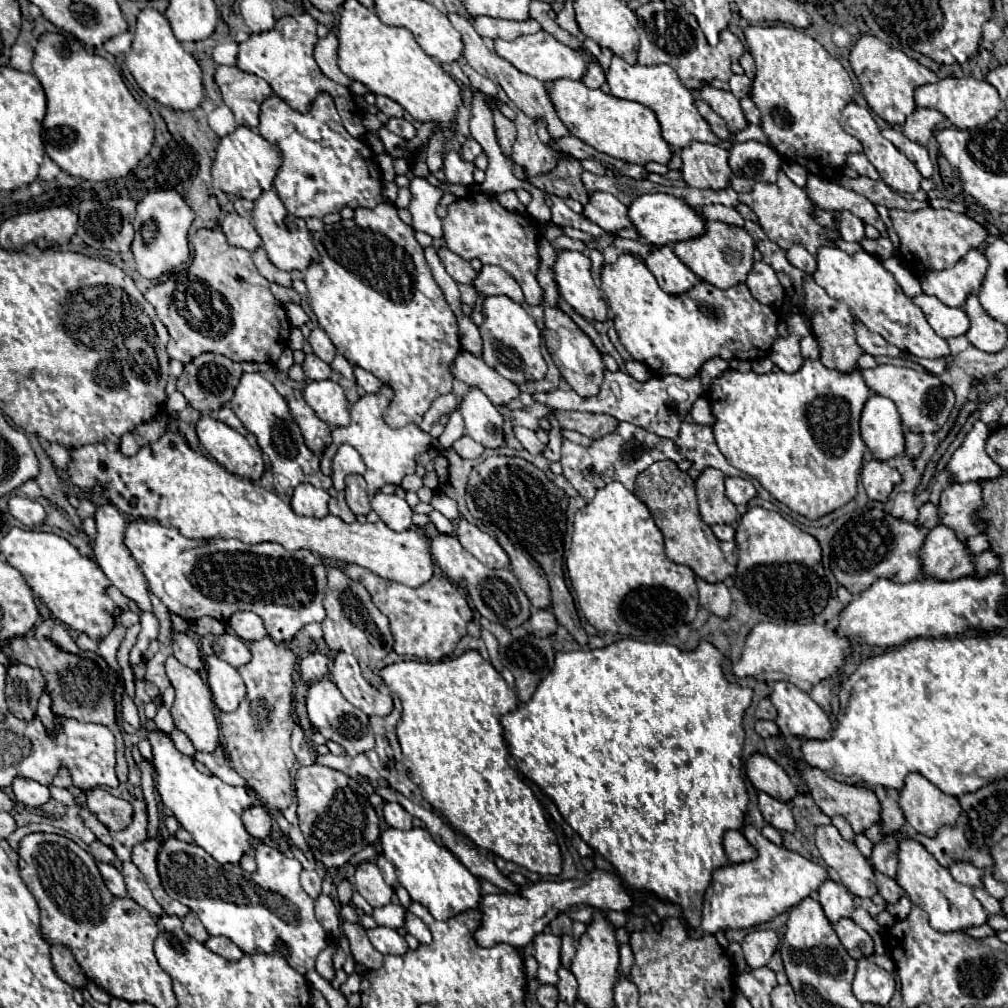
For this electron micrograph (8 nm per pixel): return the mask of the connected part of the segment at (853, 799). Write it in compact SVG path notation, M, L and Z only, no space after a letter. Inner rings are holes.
M809 765L801 767L799 771L801 771L803 779L809 783L811 791L813 791L813 799L815 799L815 803L821 807L821 811L825 815L829 815L829 817L835 817L835 815L845 817L851 823L855 833L865 833L871 825L879 823L881 805L879 805L879 799L877 799L877 795L873 791L869 791L865 787L849 787L845 783L837 783L835 779L829 779L823 771L817 771L817 769L809 767Z

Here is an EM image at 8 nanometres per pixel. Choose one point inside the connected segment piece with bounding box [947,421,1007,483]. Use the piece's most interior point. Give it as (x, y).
(970, 462)

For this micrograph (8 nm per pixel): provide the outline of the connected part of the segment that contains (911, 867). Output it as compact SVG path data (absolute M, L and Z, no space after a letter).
M903 837L899 839L899 849L897 849L897 883L905 889L905 893L909 895L911 903L921 907L931 921L931 927L941 931L941 933L951 933L951 931L965 931L969 927L979 927L987 921L987 911L983 909L983 905L975 899L973 891L963 885L957 883L949 869L939 865L937 859L933 859L933 855L915 839Z

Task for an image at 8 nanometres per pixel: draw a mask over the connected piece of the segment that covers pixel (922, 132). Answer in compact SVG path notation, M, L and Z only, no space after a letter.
M917 107L905 121L903 125L903 133L907 139L919 143L919 145L927 145L929 137L933 135L935 125L943 121L943 115L937 109L921 109Z

